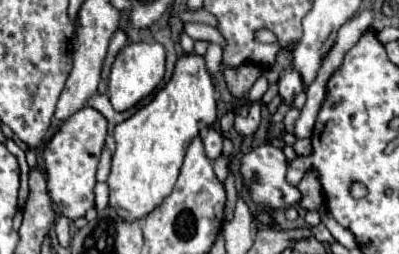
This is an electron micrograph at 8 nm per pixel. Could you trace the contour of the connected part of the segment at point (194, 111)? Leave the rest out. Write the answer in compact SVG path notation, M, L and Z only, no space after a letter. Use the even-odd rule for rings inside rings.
M188 54L176 62L172 80L150 104L114 128L116 152L108 176L110 208L126 222L146 218L172 192L186 148L200 132L216 122L216 96L212 76L202 56Z

